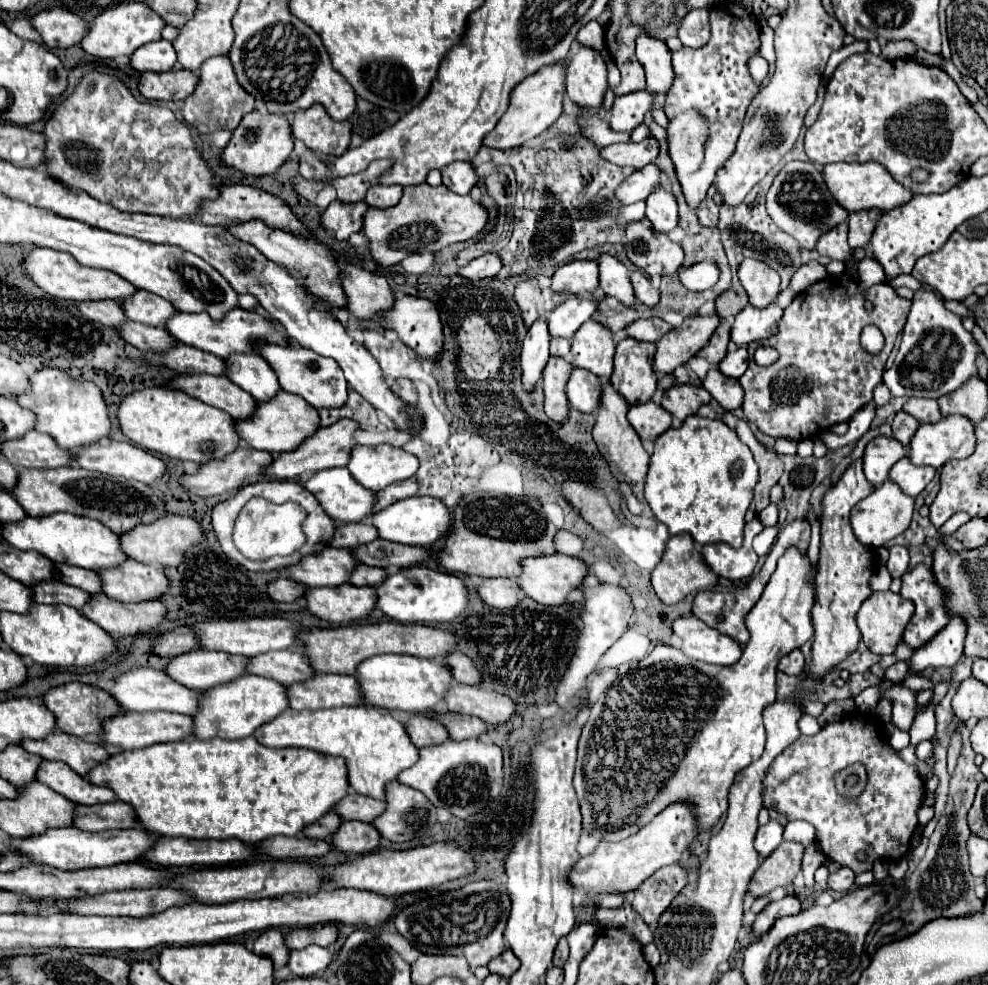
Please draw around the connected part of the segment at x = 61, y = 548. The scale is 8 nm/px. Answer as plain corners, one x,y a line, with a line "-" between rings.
70,512
50,514
46,518
44,516
42,518
26,516
18,524
4,524
2,536
14,548
36,550
52,562
64,562
64,564
72,564
72,566
80,566
80,568
88,568
88,570
114,568
126,560
126,554
120,550
120,540
112,530
108,530
98,520
74,516

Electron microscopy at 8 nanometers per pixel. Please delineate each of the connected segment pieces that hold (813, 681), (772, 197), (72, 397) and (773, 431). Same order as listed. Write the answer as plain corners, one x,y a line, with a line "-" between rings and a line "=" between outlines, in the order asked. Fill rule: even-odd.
862,460
852,462
840,480
828,488
822,496
822,514
820,514
820,560
816,574
816,602
812,612
814,622
814,644
812,644
812,668
804,672
802,686
816,688
822,682
822,676
844,658
848,658
858,642
860,630
856,626
856,614
862,602
872,594
868,588
868,580
874,574
876,554
872,548
860,544
850,526
850,510
862,498
866,498
874,486
866,480
862,472
=
792,162
780,170
774,184
766,194
766,210
770,218
776,222
778,228
788,232
792,238
800,242
806,250
814,250
818,238
836,228
838,224
846,222
848,212
830,196
824,180
820,178
822,172
810,162
=
40,368
30,376
30,388
18,398
14,398
22,408
34,412
34,430
44,432
54,438
60,448
74,450
98,442
102,436
110,434
108,408
102,392
92,382
80,382
58,368
=
846,272
840,276
828,276
810,288
806,288
802,294
794,298
794,302
784,310
784,316
778,324
778,332
766,340
756,340
748,344
748,370
740,378
740,384
746,392
744,396
744,416
746,420
754,422
764,434
772,438
790,438
790,440
804,440
812,438
818,432
830,430
830,426
848,422
856,410
860,410
864,404
872,400
872,390
878,382
882,382
884,362
888,354
892,352
896,336
902,332
906,324
906,316
910,312
912,302
906,298
898,298
894,288
888,284
874,284
866,296
860,292
858,282
852,280
-
864,300
872,302
872,312
864,310
-
874,324
880,328
884,336
884,348
878,354
870,354
860,346
860,332
864,326
-
758,346
772,346
780,352
780,358
772,366
758,366
754,362
754,350

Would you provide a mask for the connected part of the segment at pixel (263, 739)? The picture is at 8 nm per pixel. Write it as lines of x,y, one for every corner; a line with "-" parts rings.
342,706
328,710
294,712
288,708
282,716
262,724
254,738
268,748
310,748
330,756
342,756
348,768
350,788
362,796
384,800
384,786
390,780
410,768
418,760
418,748
410,742
410,736
402,722
398,722
390,712
364,708
364,706

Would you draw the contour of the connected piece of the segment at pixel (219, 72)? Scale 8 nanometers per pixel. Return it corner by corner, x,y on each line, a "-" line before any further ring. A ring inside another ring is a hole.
214,56
202,64
198,70
198,86
192,96
186,98
182,116
188,124
192,124
200,134
210,134
216,130
234,130
242,116
254,110
254,98
238,84
232,64
226,56

